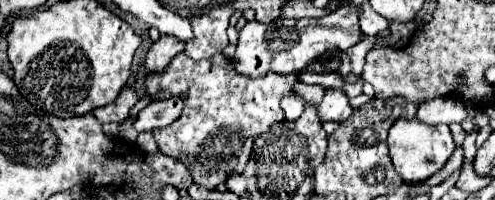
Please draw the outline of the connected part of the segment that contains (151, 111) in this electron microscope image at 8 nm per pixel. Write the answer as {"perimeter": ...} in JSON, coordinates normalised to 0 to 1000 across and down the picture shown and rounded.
{"perimeter":[[[345,480],[337,500],[301,520],[293,550],[281,560],[281,580],[273,600],[273,650],[297,660],[297,650],[313,650],[313,640],[333,640],[333,630],[349,620],[354,590],[366,580],[370,530],[374,530],[374,490],[362,490],[362,480]]]}

